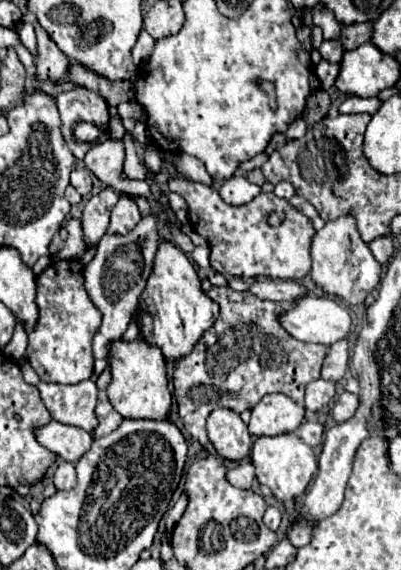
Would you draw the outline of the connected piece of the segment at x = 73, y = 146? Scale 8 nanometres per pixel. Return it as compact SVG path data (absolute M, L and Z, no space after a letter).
M89 89L67 91L67 93L61 93L57 97L57 105L59 105L59 113L61 113L63 139L79 161L91 149L91 143L75 141L75 137L73 137L73 125L75 123L79 123L79 121L93 123L103 131L101 141L105 141L109 137L109 133L107 133L107 123L109 123L107 101L103 97L99 97L97 93L93 93Z

